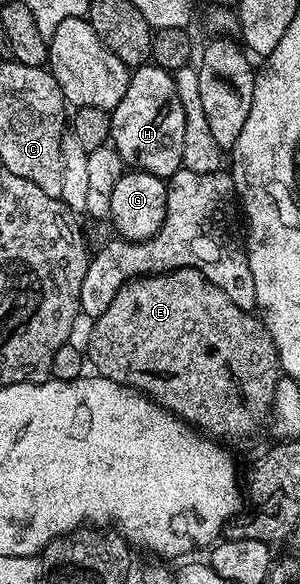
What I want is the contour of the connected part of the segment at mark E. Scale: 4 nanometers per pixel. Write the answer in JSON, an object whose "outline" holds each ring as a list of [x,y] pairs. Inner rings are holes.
{"outline":[[[174,269],[168,273],[150,273],[148,277],[134,277],[127,281],[113,295],[113,303],[105,307],[105,311],[100,317],[94,318],[91,329],[91,338],[85,344],[85,357],[96,374],[107,377],[111,381],[116,381],[118,385],[126,385],[127,388],[142,391],[146,396],[152,398],[156,405],[172,413],[180,421],[186,421],[188,425],[194,427],[198,432],[212,438],[227,441],[239,441],[242,437],[251,437],[263,424],[268,424],[273,413],[275,404],[275,388],[281,380],[281,370],[279,368],[279,353],[275,350],[275,343],[271,339],[271,333],[267,326],[252,310],[237,307],[225,291],[219,287],[213,287],[205,275],[201,275],[199,269]]]}

